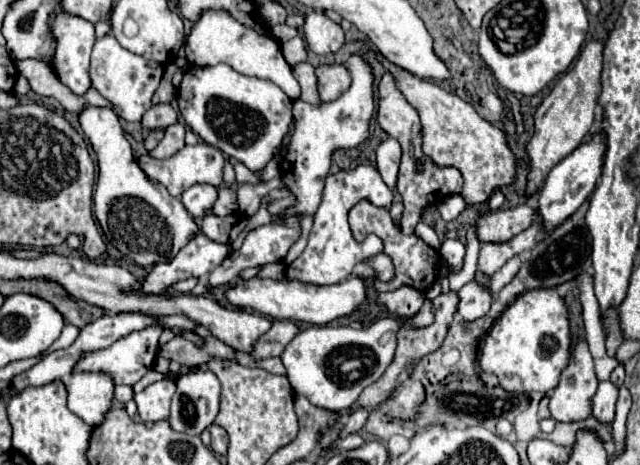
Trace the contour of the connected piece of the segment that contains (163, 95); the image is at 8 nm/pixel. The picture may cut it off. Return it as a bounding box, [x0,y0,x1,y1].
[153,63,179,103]

